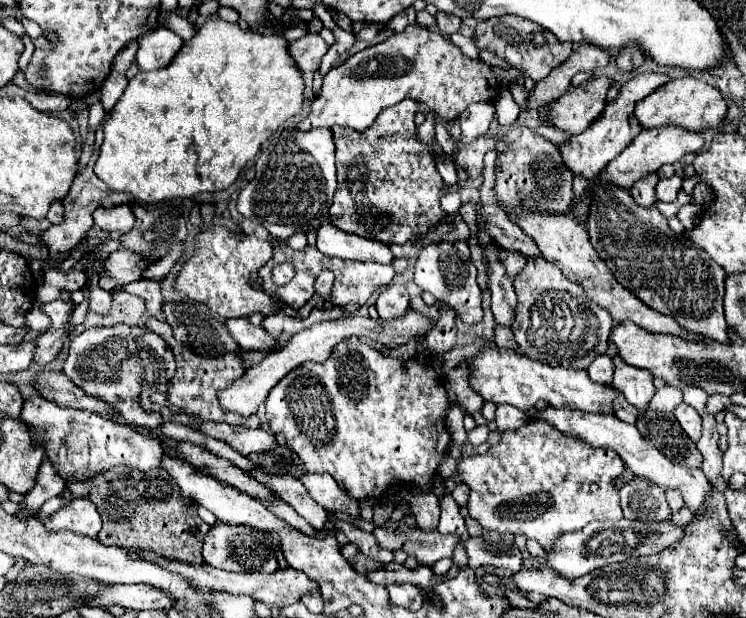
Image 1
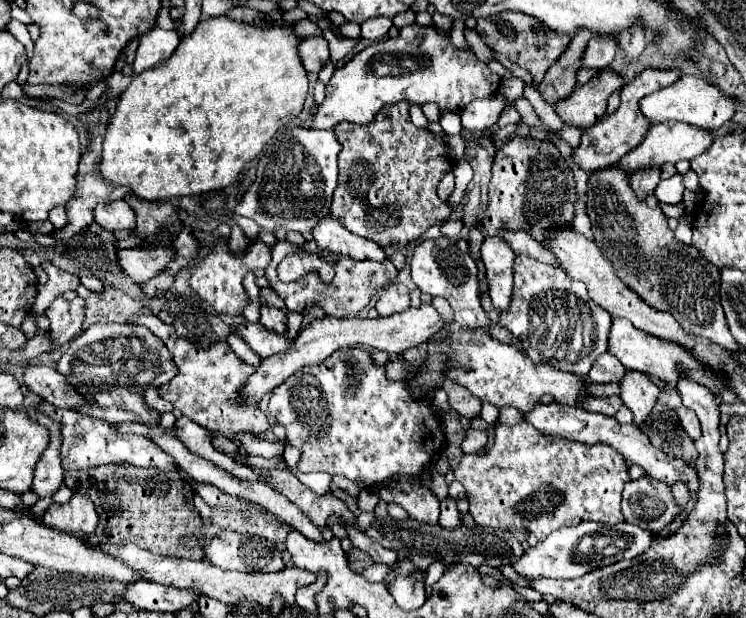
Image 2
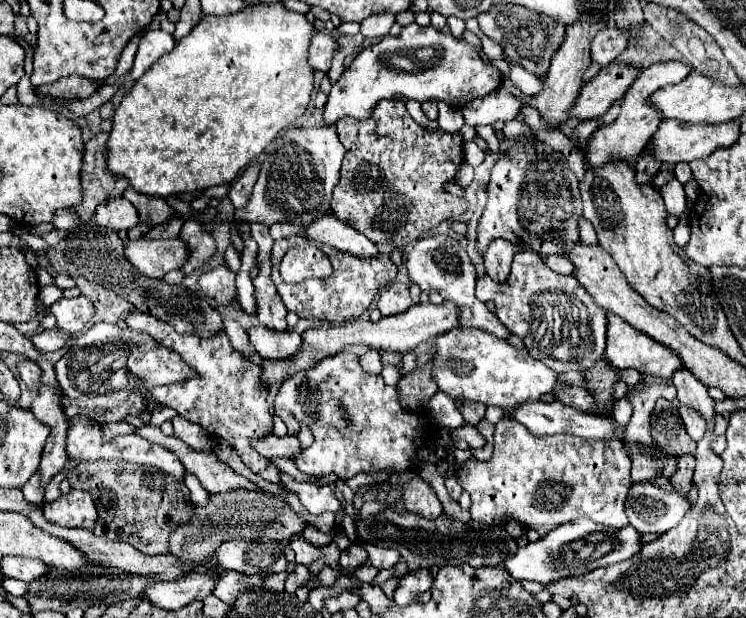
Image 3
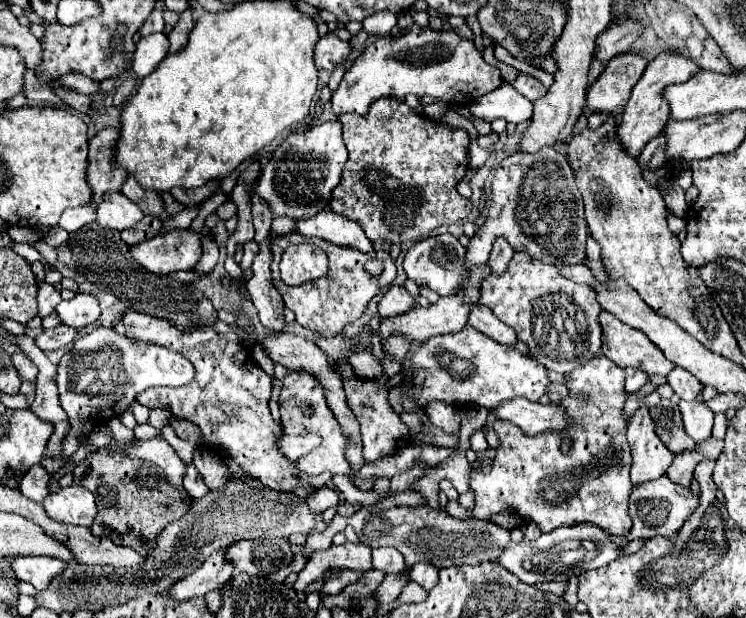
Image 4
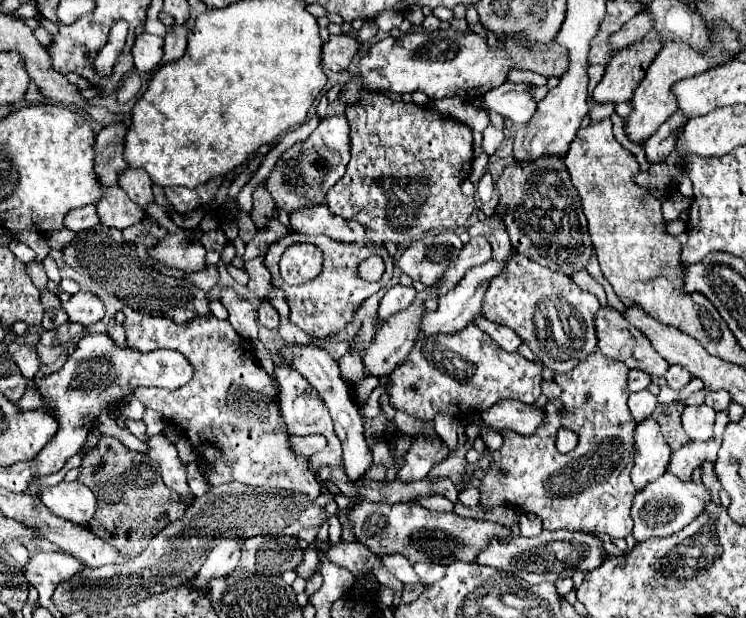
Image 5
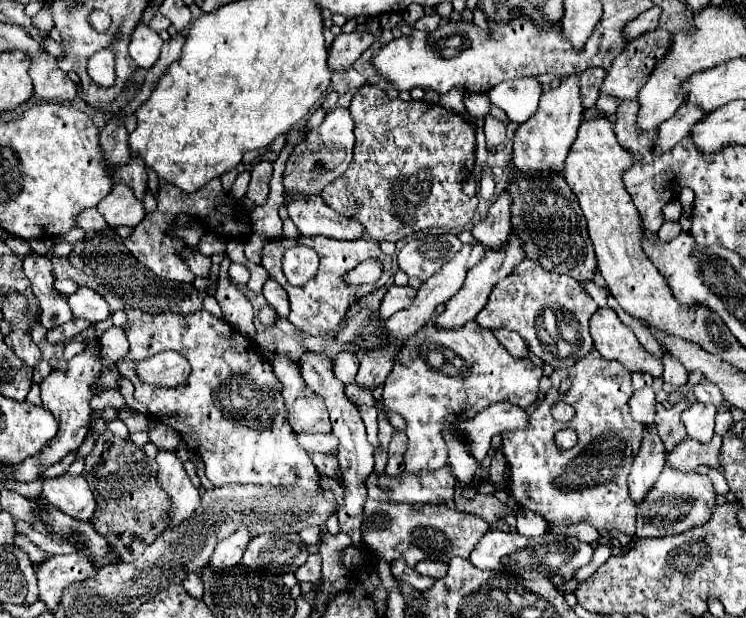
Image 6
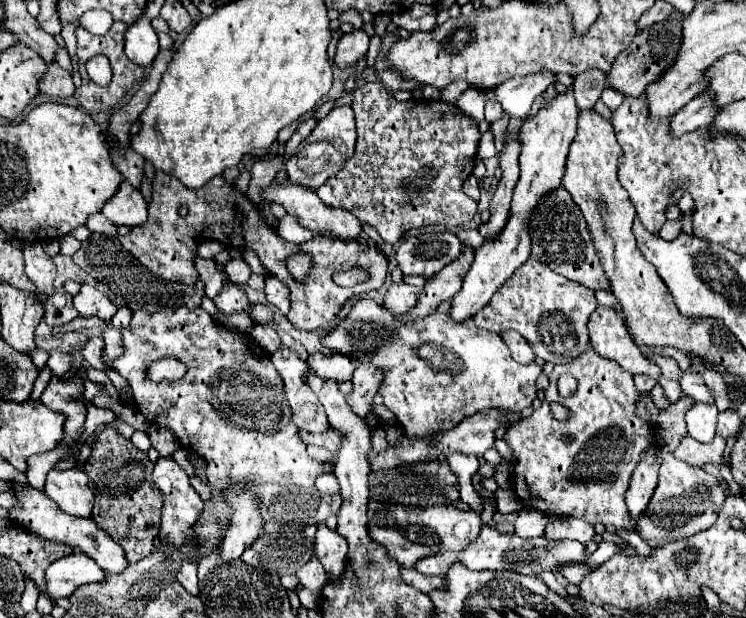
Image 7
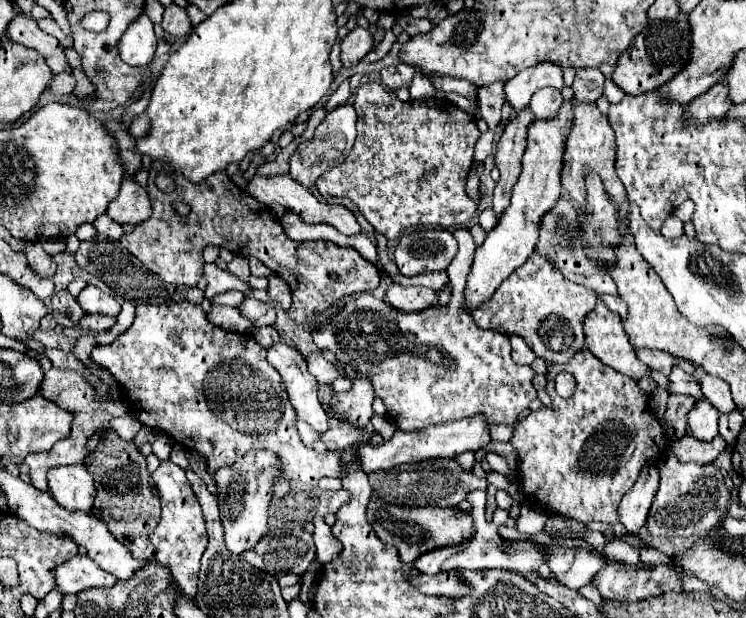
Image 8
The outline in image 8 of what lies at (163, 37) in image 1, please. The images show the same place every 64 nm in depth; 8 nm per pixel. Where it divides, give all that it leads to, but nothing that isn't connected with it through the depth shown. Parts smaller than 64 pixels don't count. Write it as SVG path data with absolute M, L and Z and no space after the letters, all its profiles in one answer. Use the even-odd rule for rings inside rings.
M140 14L136 22L132 22L124 36L120 38L120 58L130 66L148 66L156 52L156 34L154 24L148 16Z

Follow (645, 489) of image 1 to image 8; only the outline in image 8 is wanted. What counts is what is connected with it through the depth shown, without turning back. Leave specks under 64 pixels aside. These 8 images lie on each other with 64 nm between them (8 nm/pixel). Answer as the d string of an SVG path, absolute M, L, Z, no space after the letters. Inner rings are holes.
M666 452L664 460L658 464L660 470L660 488L654 496L644 542L652 548L672 554L672 538L678 536L704 536L726 516L726 504L730 500L730 492L724 486L724 476L712 464L682 464L672 452Z

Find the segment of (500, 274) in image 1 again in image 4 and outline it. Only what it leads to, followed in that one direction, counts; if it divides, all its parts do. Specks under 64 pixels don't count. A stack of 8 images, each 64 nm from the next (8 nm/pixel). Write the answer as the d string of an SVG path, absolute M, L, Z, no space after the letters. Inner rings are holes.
M496 240L494 242L494 248L490 252L490 260L488 260L488 266L492 268L492 274L494 276L500 276L506 272L510 260L512 260L512 246L506 242L506 240Z

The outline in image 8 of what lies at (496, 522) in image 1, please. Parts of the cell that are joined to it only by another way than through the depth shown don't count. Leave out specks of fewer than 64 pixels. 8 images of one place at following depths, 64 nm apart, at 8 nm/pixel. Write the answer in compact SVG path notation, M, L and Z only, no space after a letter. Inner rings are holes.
M582 348L582 350L580 350L570 362L566 362L566 364L558 364L558 366L554 364L554 366L548 370L546 378L548 378L546 392L548 392L550 398L552 398L552 406L550 406L550 408L548 408L548 406L542 406L540 410L530 412L526 418L518 420L518 424L514 426L514 436L510 438L510 444L516 448L516 452L518 452L518 462L520 462L520 464L518 464L518 484L520 484L520 490L522 490L522 494L524 494L526 502L530 502L530 504L540 504L540 508L544 508L546 512L554 512L554 514L560 514L560 516L566 516L566 518L574 518L574 520L580 520L580 522L600 520L600 522L606 522L606 524L618 524L618 522L620 522L620 516L618 516L620 500L622 500L622 496L632 488L632 484L636 482L636 476L640 474L640 468L644 466L644 462L646 462L646 460L658 460L658 458L662 458L662 456L666 454L666 450L668 450L668 446L664 444L664 434L662 434L662 426L660 426L658 418L656 418L654 414L650 416L650 410L648 410L648 396L636 386L636 380L632 380L630 376L624 376L624 374L616 372L614 368L602 364L588 348ZM562 370L574 374L574 378L576 378L576 382L578 382L576 392L574 392L570 398L560 398L560 396L556 394L556 390L554 390L554 378L556 378L556 374L562 372Z

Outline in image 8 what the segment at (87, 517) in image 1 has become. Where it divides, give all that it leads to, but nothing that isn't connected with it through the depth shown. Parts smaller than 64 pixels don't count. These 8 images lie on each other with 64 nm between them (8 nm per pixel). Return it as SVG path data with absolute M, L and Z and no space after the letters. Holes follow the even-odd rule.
M84 464L56 466L48 472L48 494L66 510L90 512L94 492L92 476Z

